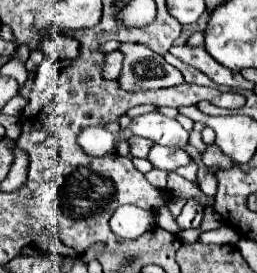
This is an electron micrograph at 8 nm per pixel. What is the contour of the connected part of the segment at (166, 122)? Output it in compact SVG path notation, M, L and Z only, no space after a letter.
M146 113L138 119L132 119L130 129L128 131L120 129L120 135L126 139L130 139L130 135L146 137L158 145L174 149L186 149L190 145L188 143L190 133L176 119L168 119L162 113Z

